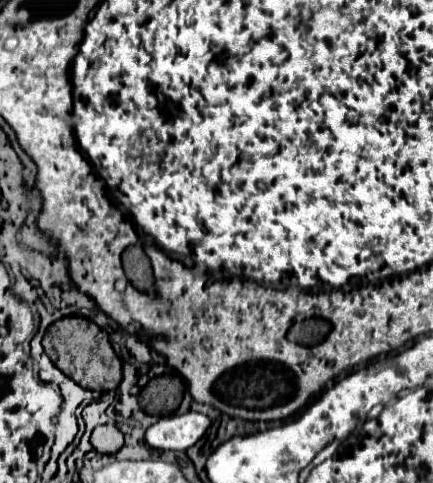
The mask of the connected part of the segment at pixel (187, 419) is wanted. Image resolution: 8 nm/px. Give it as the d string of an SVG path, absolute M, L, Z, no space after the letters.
M197 411L183 415L169 415L151 425L145 433L145 441L153 449L161 451L185 451L195 445L209 427L209 417Z

